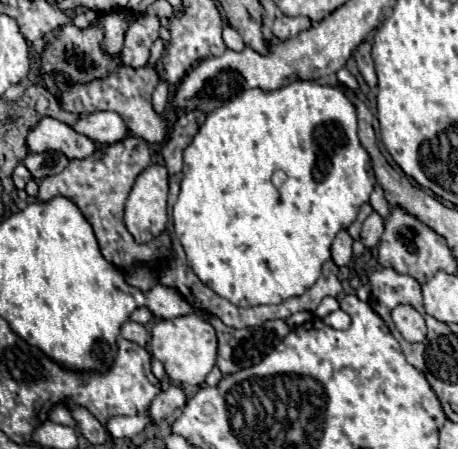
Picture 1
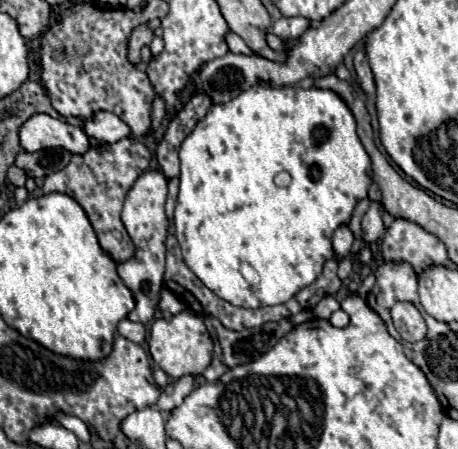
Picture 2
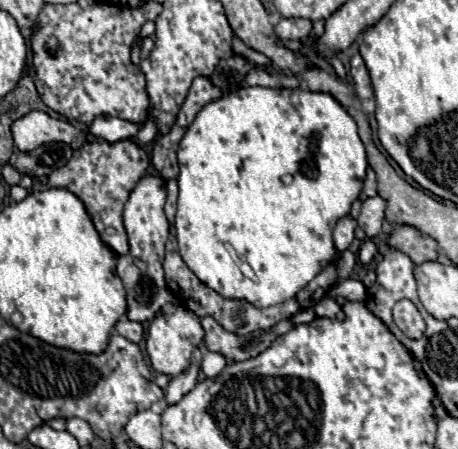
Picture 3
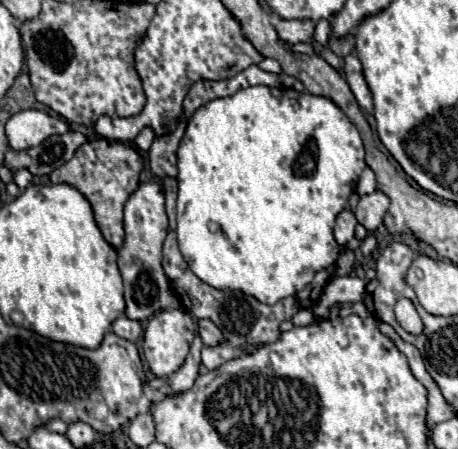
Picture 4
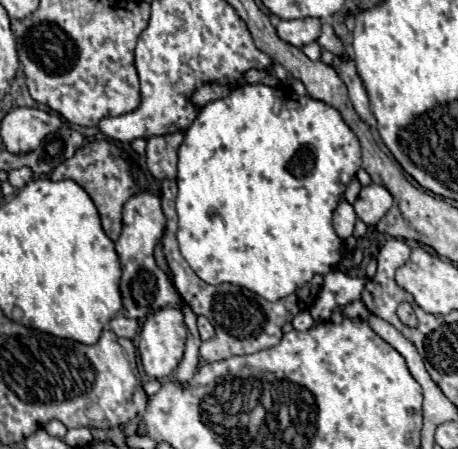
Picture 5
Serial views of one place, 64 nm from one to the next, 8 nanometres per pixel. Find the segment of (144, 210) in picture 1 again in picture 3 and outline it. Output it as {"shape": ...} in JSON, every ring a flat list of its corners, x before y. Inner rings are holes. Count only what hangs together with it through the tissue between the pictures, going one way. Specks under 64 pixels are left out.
{"shape":[[142,176,124,206,124,226,130,240,130,252,118,258,118,276,124,282,128,294,128,318,136,322,146,322,162,310,164,304,174,304,174,296,166,290,164,282,164,244,168,238,168,218,164,214,166,184,160,176]]}

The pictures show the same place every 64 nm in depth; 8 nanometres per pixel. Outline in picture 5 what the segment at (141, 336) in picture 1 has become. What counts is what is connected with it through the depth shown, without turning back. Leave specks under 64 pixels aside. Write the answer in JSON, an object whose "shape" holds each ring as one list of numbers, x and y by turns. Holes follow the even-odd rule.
{"shape":[[116,314,116,316,110,320,108,328,110,328,114,334,118,334,118,336,122,336,122,338,130,338,130,340,138,334,138,322,132,320,132,318,126,318,124,314]]}

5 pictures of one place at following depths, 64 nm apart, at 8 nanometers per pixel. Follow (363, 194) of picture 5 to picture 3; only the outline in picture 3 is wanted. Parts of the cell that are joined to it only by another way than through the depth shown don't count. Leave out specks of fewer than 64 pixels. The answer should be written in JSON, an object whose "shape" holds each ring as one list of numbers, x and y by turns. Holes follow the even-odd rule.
{"shape":[[380,196,364,200,362,212,360,212,360,218,358,218,358,226,366,232,366,238,374,238,374,236,380,234,384,210,386,210,386,204]]}

